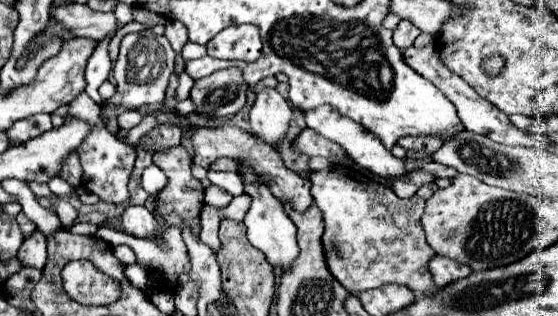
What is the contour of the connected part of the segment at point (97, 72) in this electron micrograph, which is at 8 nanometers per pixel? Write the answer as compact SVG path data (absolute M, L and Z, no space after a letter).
M111 36L105 38L105 40L101 40L101 46L91 54L91 58L89 58L87 66L85 66L85 80L87 80L85 92L87 92L97 104L103 102L103 100L99 98L97 88L99 88L99 84L101 84L103 80L107 80L107 76L109 76L109 72L111 72L111 60L109 60L109 54L107 54L107 44L109 44L109 40L111 40Z

